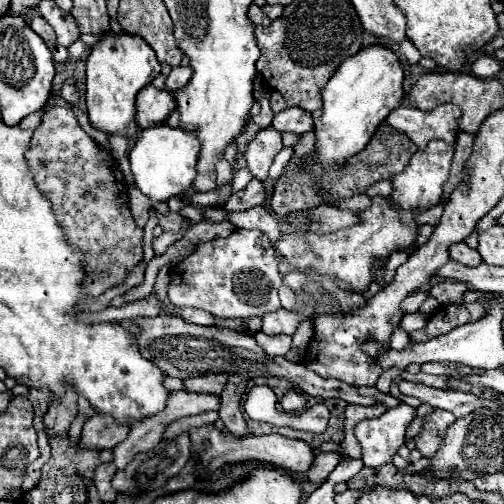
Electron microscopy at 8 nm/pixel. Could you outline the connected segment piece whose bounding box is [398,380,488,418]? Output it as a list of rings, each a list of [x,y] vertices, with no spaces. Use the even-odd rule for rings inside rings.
[[[400,380],[398,388],[400,388],[402,394],[416,396],[416,398],[420,398],[422,402],[426,402],[426,404],[430,404],[434,408],[448,410],[456,418],[468,416],[470,412],[474,412],[474,410],[478,410],[482,406],[488,406],[488,402],[478,398],[476,394],[460,392],[460,390],[452,390],[452,388],[430,388],[430,386],[412,384],[412,382],[406,382],[406,380]]]

